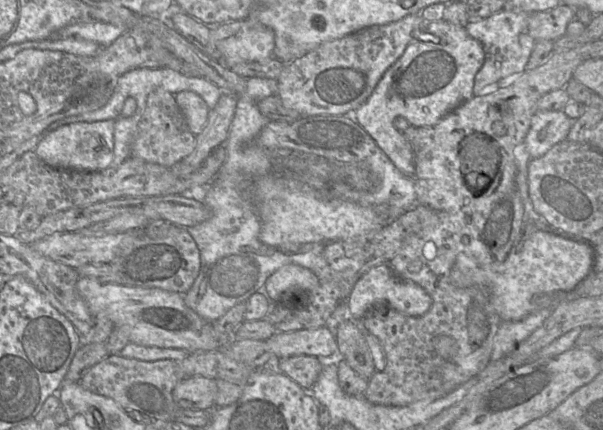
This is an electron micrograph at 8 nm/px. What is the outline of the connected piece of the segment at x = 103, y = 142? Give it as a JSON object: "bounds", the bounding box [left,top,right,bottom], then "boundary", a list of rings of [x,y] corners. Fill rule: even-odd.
{"bounds":[34,119,114,172],"boundary":[[[112,119],[63,125],[47,134],[34,151],[54,168],[87,172],[103,170],[110,167],[114,159],[114,125]]]}

